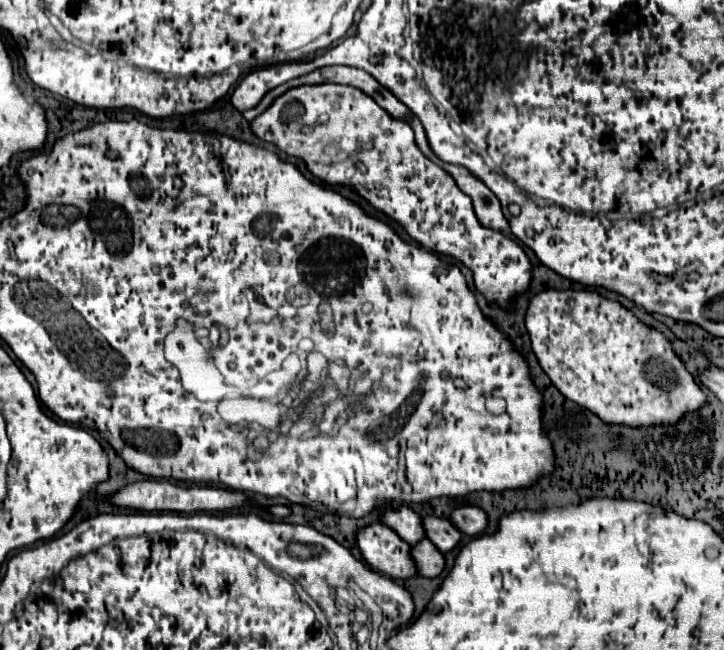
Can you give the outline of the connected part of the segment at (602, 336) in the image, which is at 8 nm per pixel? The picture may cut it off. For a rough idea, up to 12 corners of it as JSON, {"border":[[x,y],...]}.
{"border":[[590,291],[526,327],[558,391],[606,423],[706,403],[668,339]]}

